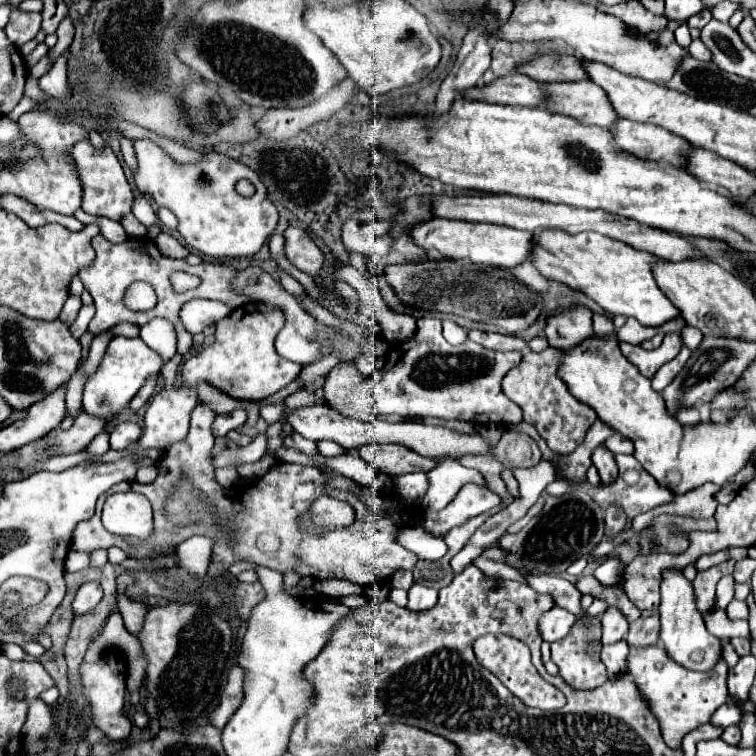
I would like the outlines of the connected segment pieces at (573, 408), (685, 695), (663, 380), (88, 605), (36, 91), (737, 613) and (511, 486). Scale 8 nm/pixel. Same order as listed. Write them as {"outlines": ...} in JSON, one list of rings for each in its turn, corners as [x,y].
{"outlines":[[[[546,348],[538,354],[526,352],[524,366],[516,366],[516,370],[508,372],[502,382],[502,388],[506,396],[522,408],[522,420],[538,430],[538,434],[546,440],[550,450],[558,454],[570,454],[584,440],[586,430],[590,428],[590,424],[594,424],[598,416],[590,406],[576,400],[568,392],[568,386],[564,386],[564,382],[556,374],[558,364],[560,352],[556,352],[554,348]]],[[[654,645],[631,647],[626,664],[626,672],[632,674],[632,680],[642,698],[648,702],[650,712],[656,714],[664,742],[672,750],[678,750],[688,732],[706,724],[716,708],[728,702],[728,666],[723,658],[714,670],[710,670],[708,674],[700,674],[674,662],[662,646]]],[[[684,346],[684,348],[680,350],[680,354],[678,354],[672,362],[664,364],[664,366],[654,374],[654,378],[652,378],[652,388],[654,388],[656,392],[664,390],[664,386],[668,386],[668,384],[672,382],[672,378],[682,370],[682,366],[686,364],[688,358],[690,358],[690,350]]],[[[86,582],[86,584],[82,584],[78,588],[78,592],[76,592],[74,602],[72,602],[74,614],[82,616],[82,614],[92,612],[98,606],[98,602],[102,600],[102,596],[104,596],[102,594],[102,586],[98,582]]],[[[28,78],[26,80],[26,92],[24,92],[26,96],[30,96],[32,100],[36,100],[38,102],[38,106],[42,106],[42,104],[46,104],[46,94],[40,90],[40,86],[38,86],[38,80],[36,78]]],[[[732,600],[730,606],[726,608],[726,614],[728,614],[728,618],[732,618],[732,620],[747,619],[748,606],[746,601]]],[[[504,469],[501,473],[501,478],[506,484],[507,491],[515,498],[517,499],[519,496],[518,493],[518,482],[512,475],[512,472],[508,469]]]]}

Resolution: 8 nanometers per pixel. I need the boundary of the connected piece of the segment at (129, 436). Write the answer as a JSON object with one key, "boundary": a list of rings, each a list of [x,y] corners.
{"boundary":[[[120,422],[110,434],[110,446],[112,450],[130,448],[134,442],[138,442],[140,436],[142,436],[142,428],[136,426],[136,422]]]}

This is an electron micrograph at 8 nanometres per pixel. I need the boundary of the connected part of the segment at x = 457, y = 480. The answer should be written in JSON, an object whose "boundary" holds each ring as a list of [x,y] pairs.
{"boundary":[[[438,464],[426,476],[428,476],[428,490],[422,500],[422,506],[426,510],[446,508],[454,500],[458,490],[468,482],[486,486],[486,478],[478,470],[464,468],[462,464]]]}

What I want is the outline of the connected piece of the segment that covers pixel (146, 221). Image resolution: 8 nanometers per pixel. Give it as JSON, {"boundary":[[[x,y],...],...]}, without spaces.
{"boundary":[[[144,194],[136,196],[132,210],[134,210],[134,216],[136,216],[146,228],[158,224],[158,216],[156,216],[156,212],[152,210],[152,204],[150,204],[150,198],[148,198],[148,196],[144,196]]]}

